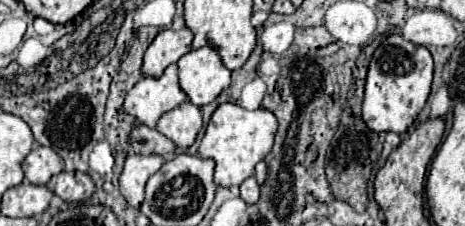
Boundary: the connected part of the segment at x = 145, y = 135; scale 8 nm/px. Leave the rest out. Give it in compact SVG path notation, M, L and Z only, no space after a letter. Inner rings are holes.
M134 126L130 134L130 144L134 152L138 154L158 154L164 158L170 158L176 150L174 142L170 142L166 136L162 136L158 130L152 130L148 126Z

